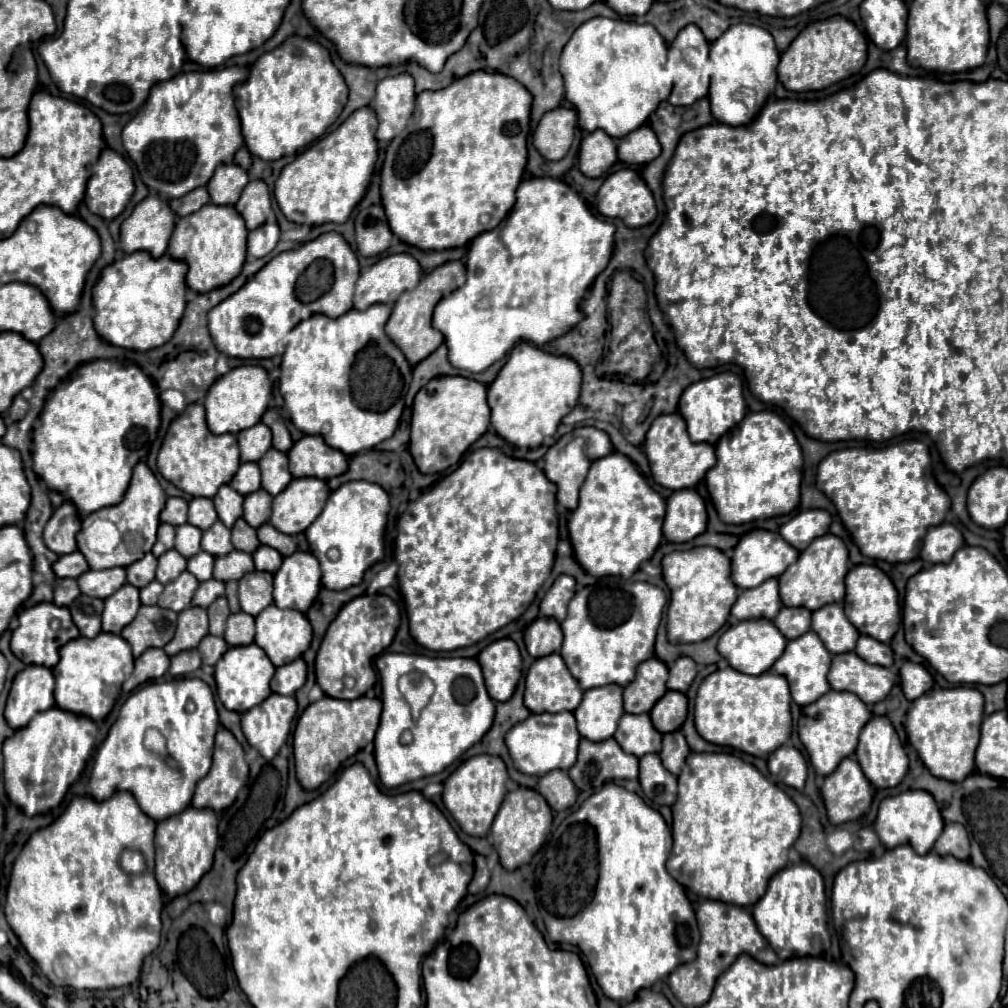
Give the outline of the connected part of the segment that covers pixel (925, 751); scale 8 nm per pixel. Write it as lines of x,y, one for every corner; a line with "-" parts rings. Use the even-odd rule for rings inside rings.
969,686
929,690
929,694
923,694
917,698
917,702
911,704
905,722
907,738
933,776
949,782
963,782
969,774
975,772
973,756
983,722
983,704
983,694

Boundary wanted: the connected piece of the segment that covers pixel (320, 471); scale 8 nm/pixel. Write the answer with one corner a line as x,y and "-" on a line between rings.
303,436
293,448
287,452
289,470
295,478
321,478
329,480
347,472
349,458
339,450
333,450
321,442
317,436

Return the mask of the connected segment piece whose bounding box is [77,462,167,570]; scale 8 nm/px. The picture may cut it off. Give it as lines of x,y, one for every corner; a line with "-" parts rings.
139,462
135,468
133,468
133,478
131,478
131,484
129,484
129,490
125,492
125,498
117,504
117,506
109,506
109,508
101,508
93,514
89,514
87,518
83,518
83,528
87,524
91,524
95,518
107,518
111,520
113,524
117,524
117,528
121,530
123,534
123,540
121,544
115,548
113,554
97,554
93,550
87,548
87,544
81,540
81,534
77,536
77,548
79,552
85,556
87,564
91,570
105,570
105,568
113,568
113,566
123,566
127,568
129,564
137,562
137,558
143,558
147,552
151,552
153,544
155,544
155,534
157,534
157,528
159,528
159,514
165,506
165,500
167,500
167,494
161,490
157,478
153,476
153,472
149,470
149,466
145,462

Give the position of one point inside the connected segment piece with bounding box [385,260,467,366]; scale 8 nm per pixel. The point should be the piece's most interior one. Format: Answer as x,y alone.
409,327

